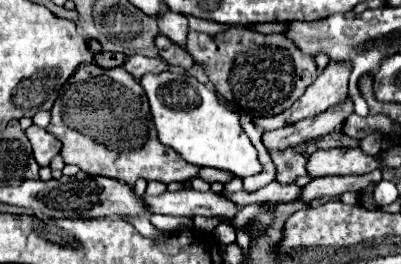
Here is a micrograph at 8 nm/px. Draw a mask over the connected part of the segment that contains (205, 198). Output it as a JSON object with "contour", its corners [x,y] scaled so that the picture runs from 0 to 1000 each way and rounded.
{"contour":[[[444,720],[409,727],[399,742],[354,742],[369,773],[374,811],[419,811],[419,818],[569,818],[579,826],[594,803],[594,780],[574,758],[544,742],[539,727],[489,727],[489,720]]]}

